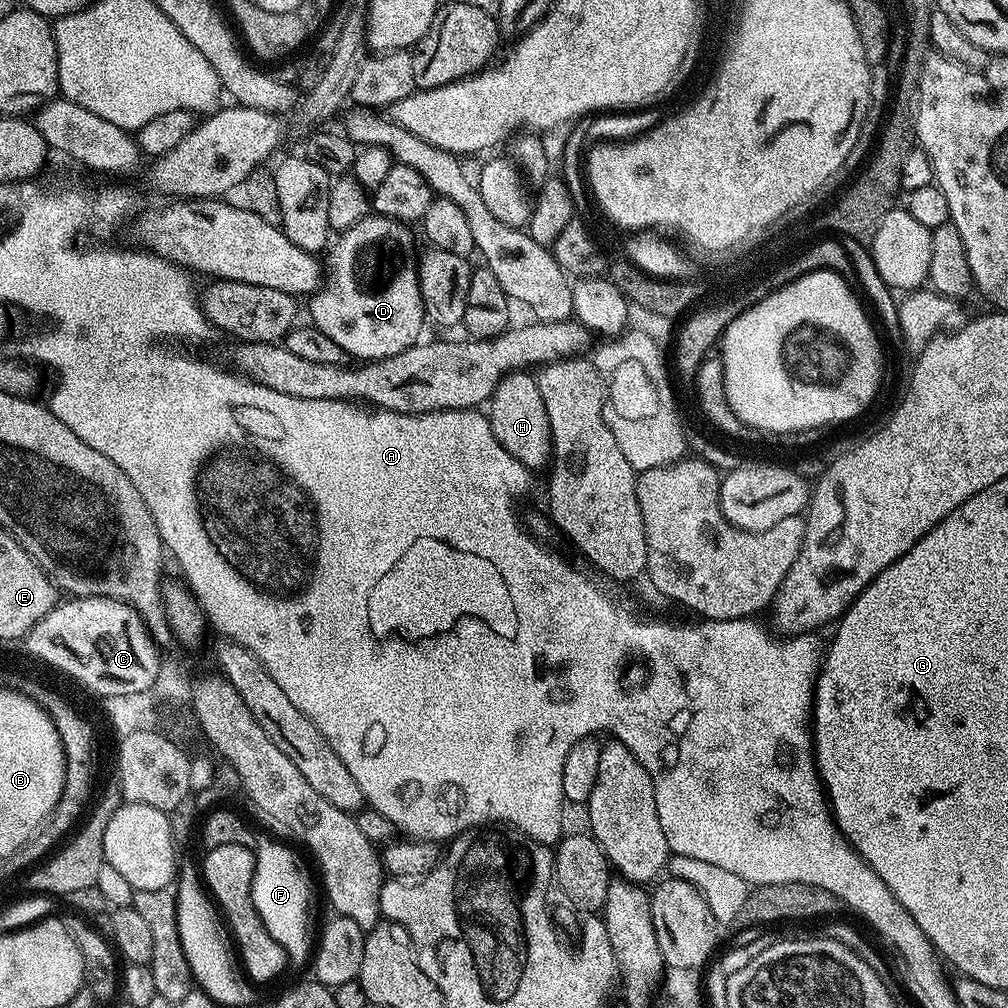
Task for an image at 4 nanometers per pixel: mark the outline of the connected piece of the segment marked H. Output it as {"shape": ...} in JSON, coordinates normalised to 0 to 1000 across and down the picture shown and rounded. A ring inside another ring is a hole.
{"shape":[[[524,367],[503,369],[488,389],[486,404],[482,412],[486,419],[486,427],[490,427],[490,435],[498,438],[498,446],[506,450],[514,458],[518,458],[525,466],[533,466],[545,459],[548,454],[548,428],[546,415],[542,415],[542,399],[538,399],[538,391],[532,382],[532,374]]]}

